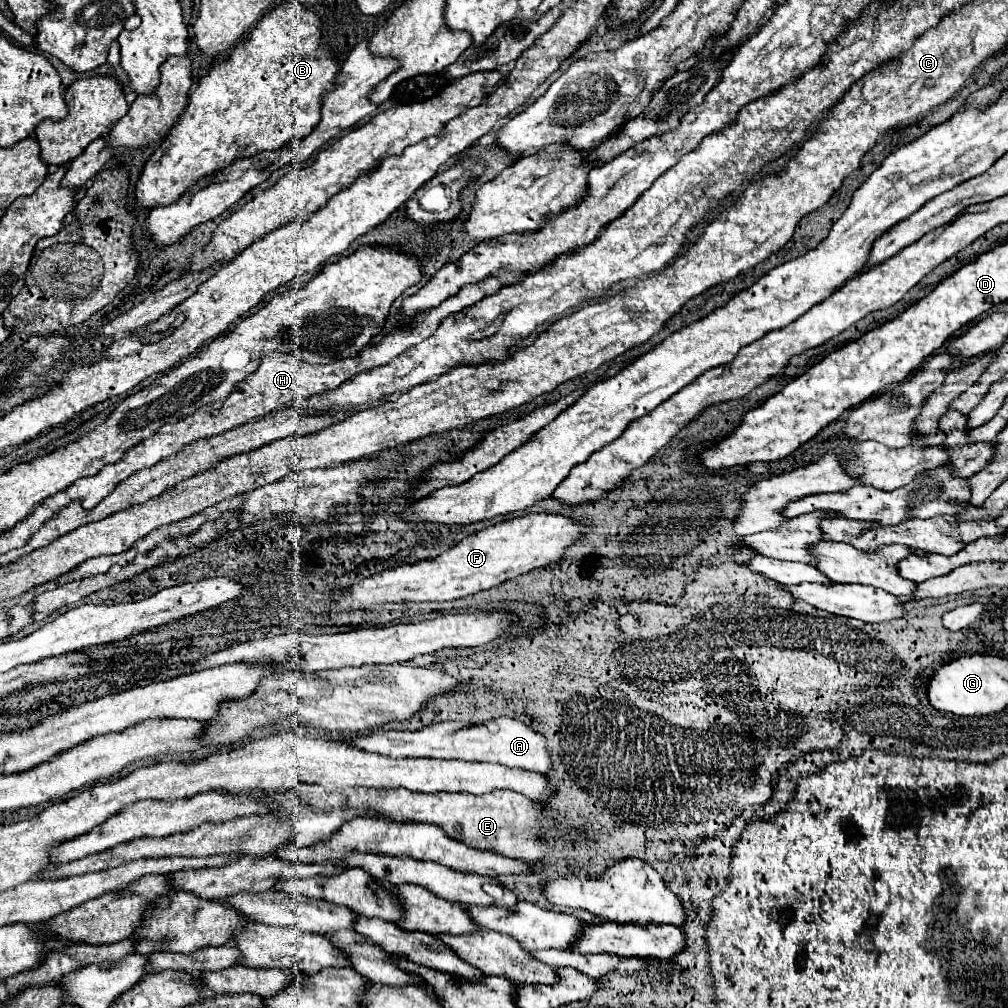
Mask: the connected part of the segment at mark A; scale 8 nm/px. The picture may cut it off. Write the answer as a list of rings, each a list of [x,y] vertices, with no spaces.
[[[497,718],[485,724],[441,722],[425,726],[417,732],[373,730],[363,736],[345,738],[345,742],[351,742],[353,746],[363,748],[367,752],[377,752],[393,758],[445,758],[445,760],[469,760],[469,762],[495,762],[509,768],[523,768],[541,774],[549,774],[553,768],[545,736],[515,718]]]

